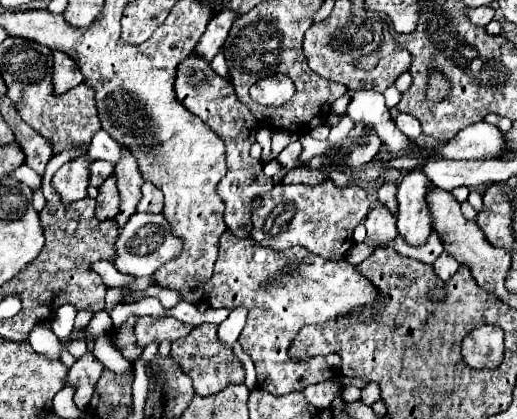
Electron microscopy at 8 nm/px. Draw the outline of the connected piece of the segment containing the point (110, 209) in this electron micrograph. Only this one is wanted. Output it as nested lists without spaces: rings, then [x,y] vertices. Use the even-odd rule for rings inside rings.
[[[115,176],[105,180],[105,184],[99,188],[95,212],[97,212],[99,220],[111,220],[117,216],[117,212],[119,212],[119,190],[117,190]]]

